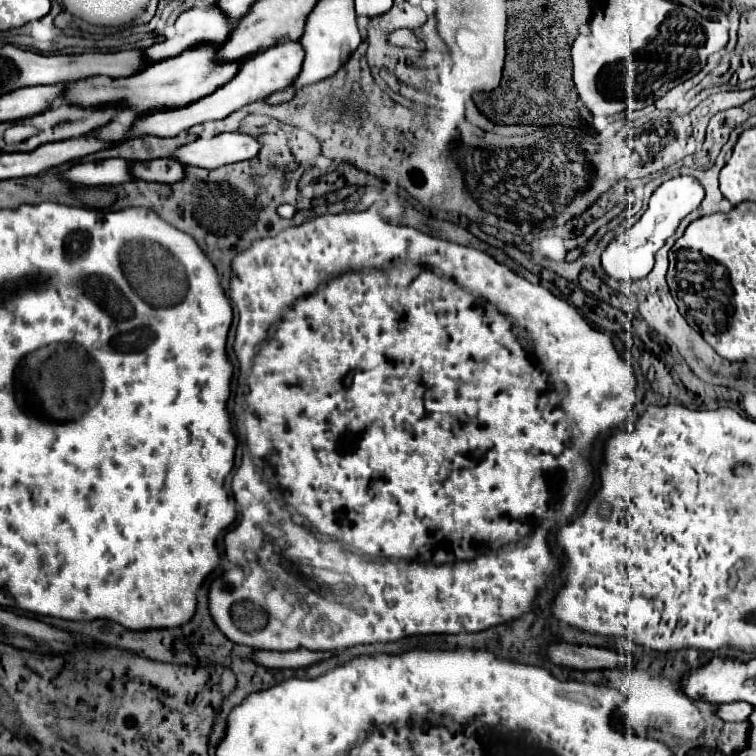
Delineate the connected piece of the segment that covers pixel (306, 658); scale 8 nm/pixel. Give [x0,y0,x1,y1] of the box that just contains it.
[253,650,331,668]

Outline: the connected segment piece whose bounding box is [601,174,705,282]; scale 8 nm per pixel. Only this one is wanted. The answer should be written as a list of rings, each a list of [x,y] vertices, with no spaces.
[[[675,176],[667,182],[663,182],[651,196],[649,200],[649,206],[645,210],[645,214],[641,216],[641,220],[631,226],[625,234],[617,236],[605,250],[603,250],[603,256],[601,256],[601,264],[603,264],[603,270],[607,272],[607,276],[615,278],[615,280],[627,280],[627,282],[633,282],[633,280],[639,280],[643,276],[647,276],[653,268],[653,256],[655,252],[665,244],[665,240],[669,236],[675,234],[679,222],[695,208],[699,208],[701,200],[705,198],[705,190],[701,186],[701,182],[695,178],[695,176]]]

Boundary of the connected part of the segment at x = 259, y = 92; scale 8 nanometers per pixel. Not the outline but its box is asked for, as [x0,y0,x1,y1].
[91,42,303,142]

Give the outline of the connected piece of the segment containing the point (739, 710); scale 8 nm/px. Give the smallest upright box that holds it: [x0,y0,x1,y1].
[717,702,753,722]

